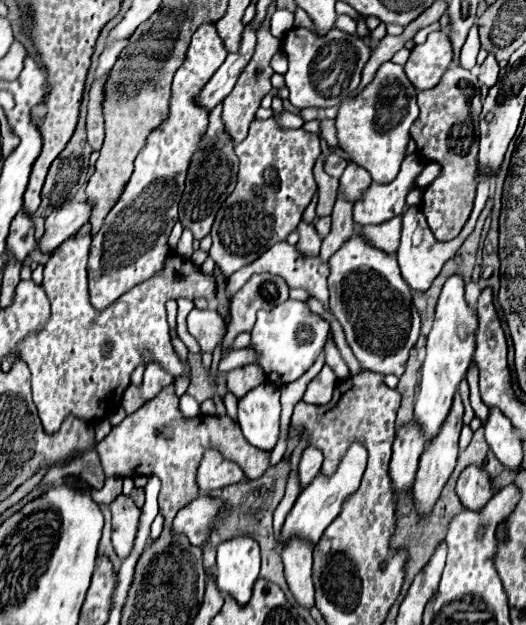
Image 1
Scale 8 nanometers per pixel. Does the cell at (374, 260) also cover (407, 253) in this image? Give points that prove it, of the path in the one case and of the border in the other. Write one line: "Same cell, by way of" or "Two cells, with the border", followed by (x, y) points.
Two cells, with the border (397, 254), (397, 260), (399, 263), (401, 276), (404, 278), (404, 281), (406, 281), (406, 283), (409, 285), (409, 288), (413, 290), (413, 292)

